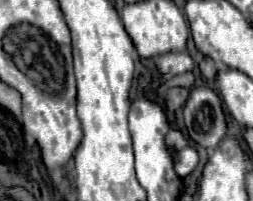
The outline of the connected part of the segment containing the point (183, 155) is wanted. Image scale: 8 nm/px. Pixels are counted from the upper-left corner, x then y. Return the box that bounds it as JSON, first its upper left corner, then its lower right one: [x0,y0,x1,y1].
[175,146,199,178]

